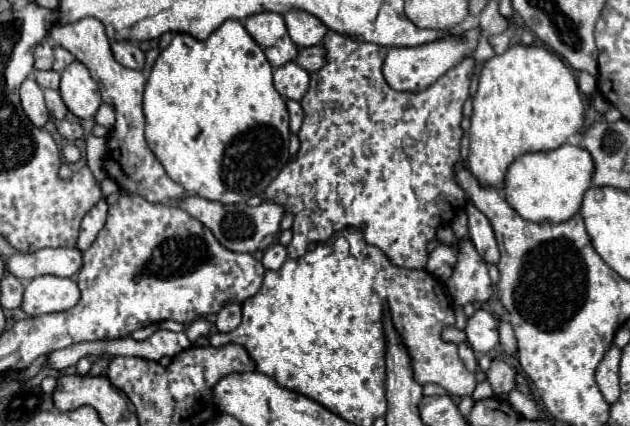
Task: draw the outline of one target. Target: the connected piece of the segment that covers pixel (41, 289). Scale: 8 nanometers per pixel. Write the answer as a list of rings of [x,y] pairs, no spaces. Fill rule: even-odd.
[[[35,277],[23,293],[21,309],[29,317],[39,317],[45,313],[59,313],[77,305],[81,293],[77,283],[69,277]]]

